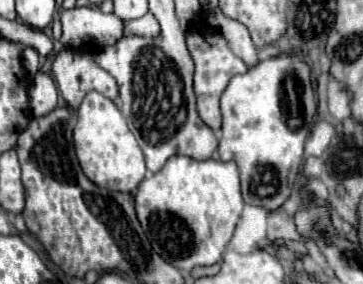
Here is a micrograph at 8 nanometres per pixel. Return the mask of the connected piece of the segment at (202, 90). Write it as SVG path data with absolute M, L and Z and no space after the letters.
M211 33L211 37L207 37L207 41L203 45L199 45L203 41L197 37L187 37L187 45L189 45L189 53L193 57L195 63L195 95L197 95L197 111L199 117L205 121L205 125L209 125L217 137L221 131L221 113L219 113L219 97L227 85L227 81L237 75L237 73L247 73L249 65L245 65L239 57L235 57L235 53L229 49L227 39L221 33Z

